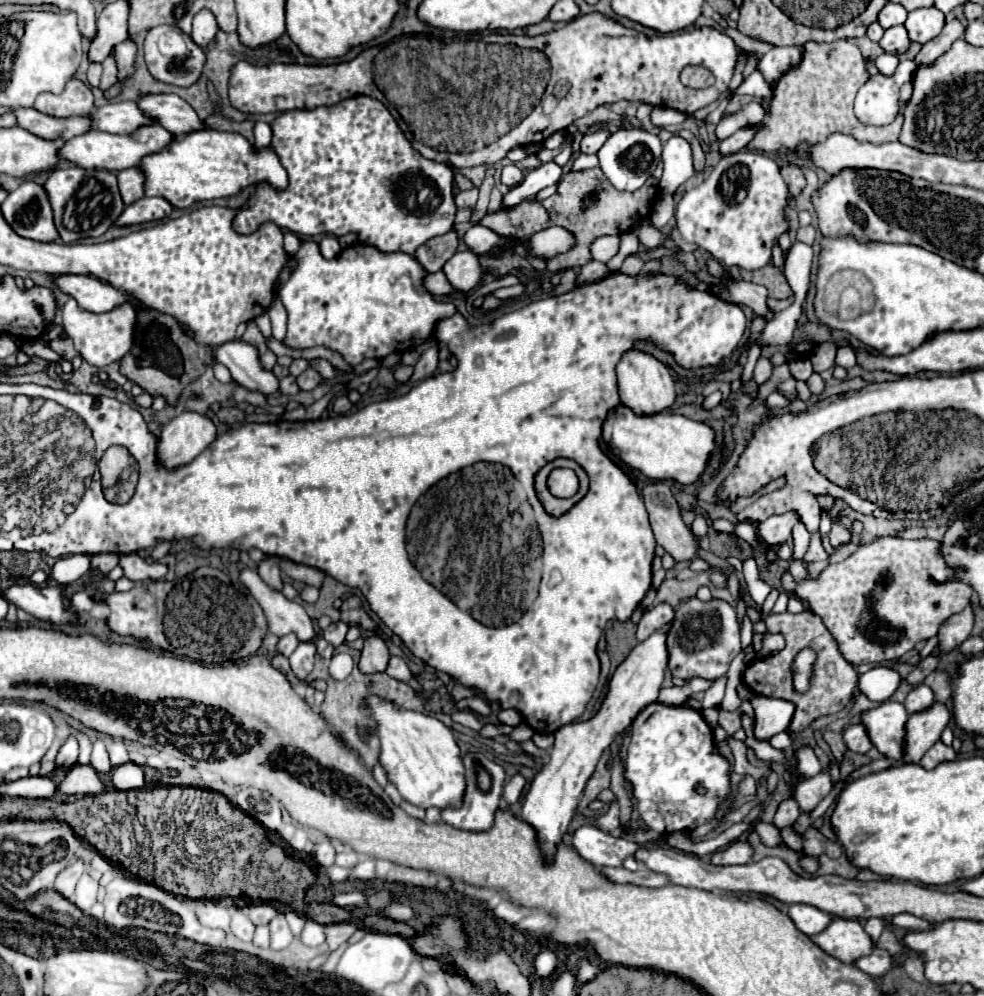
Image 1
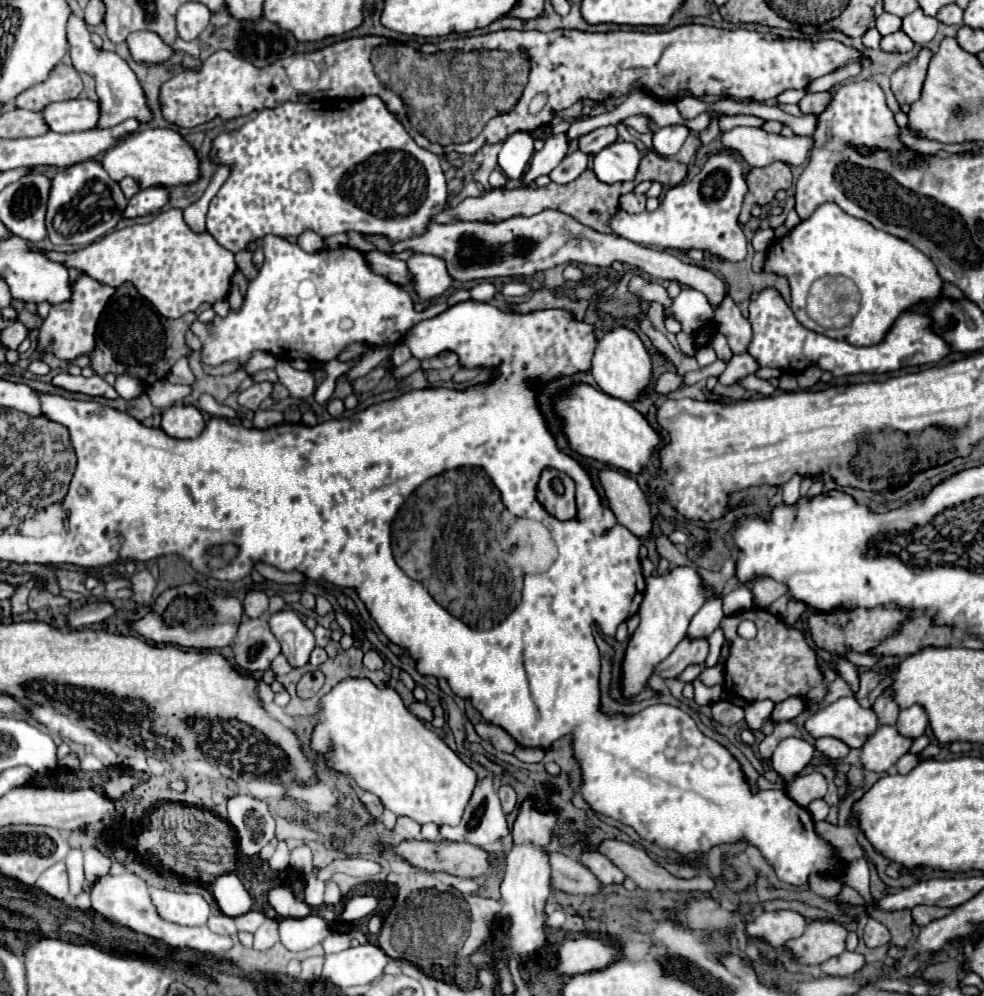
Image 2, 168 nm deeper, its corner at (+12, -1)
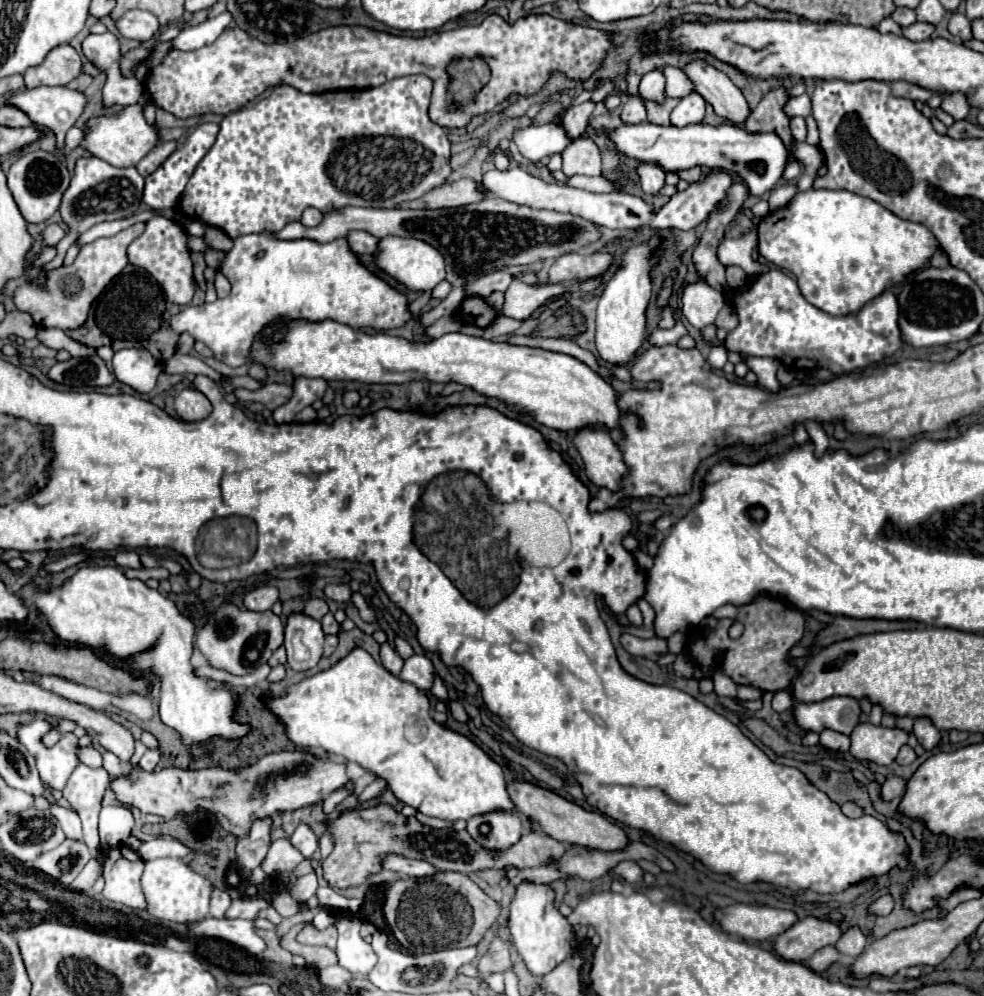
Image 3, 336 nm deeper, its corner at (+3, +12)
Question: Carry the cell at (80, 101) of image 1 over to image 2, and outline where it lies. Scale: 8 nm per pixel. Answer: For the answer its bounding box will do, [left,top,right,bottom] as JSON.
[15,63,83,111]

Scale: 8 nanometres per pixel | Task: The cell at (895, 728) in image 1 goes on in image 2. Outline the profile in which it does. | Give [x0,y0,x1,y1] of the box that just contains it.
[805,697,877,747]

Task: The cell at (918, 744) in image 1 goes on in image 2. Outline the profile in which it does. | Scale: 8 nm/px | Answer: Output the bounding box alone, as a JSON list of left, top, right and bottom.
[861,727,913,773]

